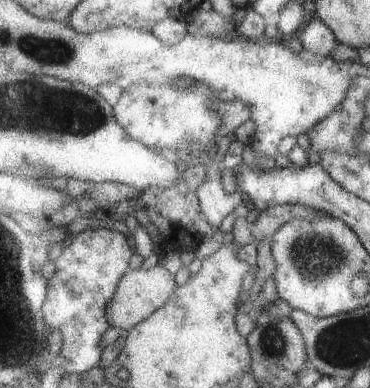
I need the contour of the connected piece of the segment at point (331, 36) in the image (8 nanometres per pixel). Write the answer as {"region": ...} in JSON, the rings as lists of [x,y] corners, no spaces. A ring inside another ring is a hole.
{"region":[[[319,18],[307,22],[295,36],[303,48],[324,57],[331,57],[340,45],[335,33]]]}

